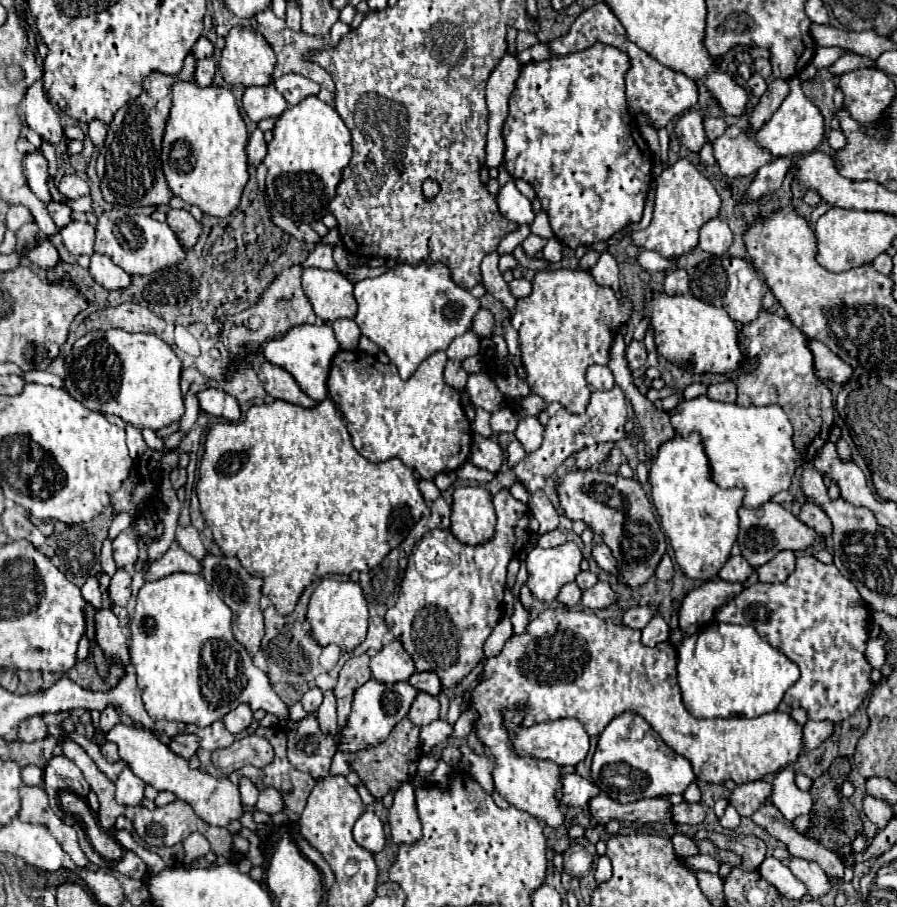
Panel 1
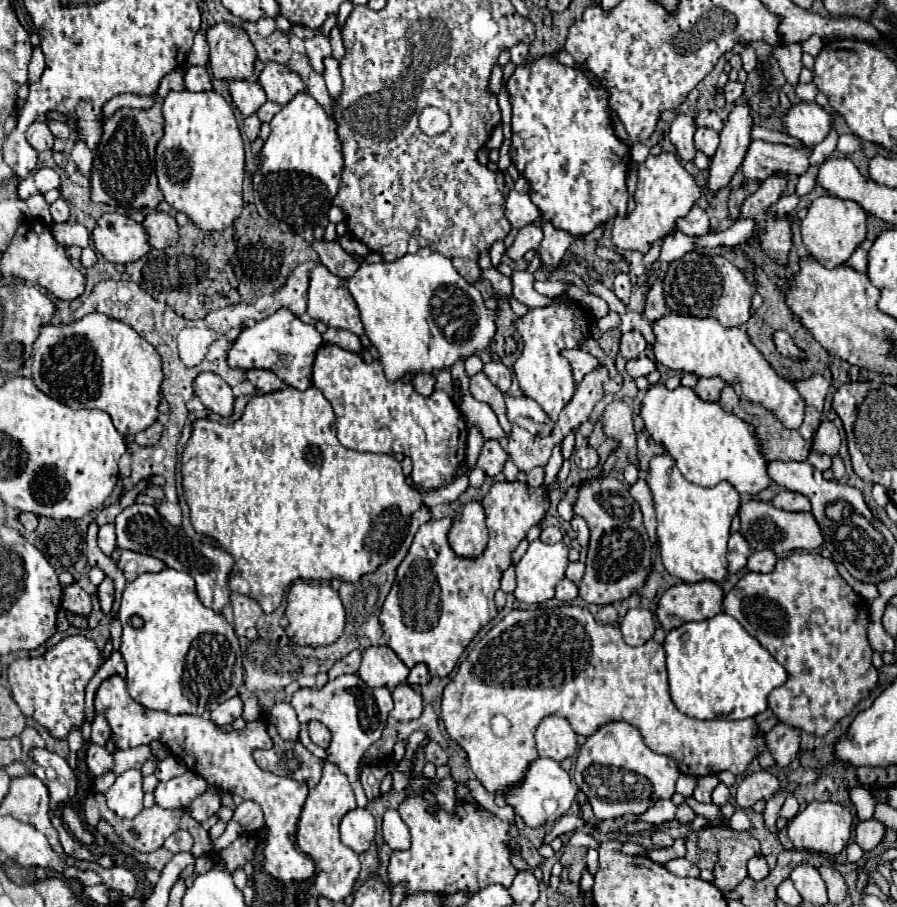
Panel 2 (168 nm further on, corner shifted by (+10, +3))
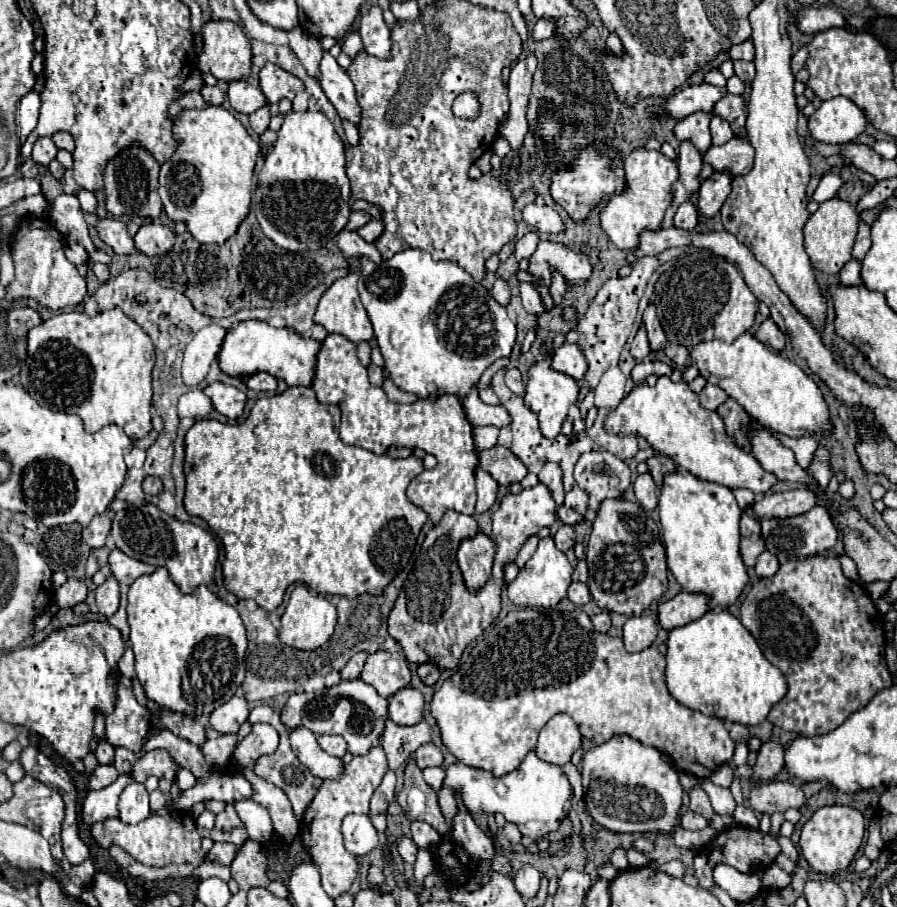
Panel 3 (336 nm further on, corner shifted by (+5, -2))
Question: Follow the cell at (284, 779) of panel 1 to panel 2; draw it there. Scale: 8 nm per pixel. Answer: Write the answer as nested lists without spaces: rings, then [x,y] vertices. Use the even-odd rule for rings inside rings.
[[[110,676],[100,684],[94,700],[94,708],[100,716],[108,720],[112,730],[112,742],[116,744],[116,748],[126,750],[126,748],[136,748],[140,744],[150,744],[152,740],[158,740],[162,744],[168,744],[168,748],[180,760],[184,760],[188,770],[204,776],[210,786],[218,786],[230,794],[238,794],[242,800],[258,802],[264,810],[264,822],[270,832],[268,844],[264,850],[264,856],[266,856],[264,870],[270,876],[278,878],[284,884],[304,882],[314,876],[314,862],[306,854],[294,848],[296,824],[298,824],[308,788],[302,782],[280,778],[272,772],[260,770],[252,758],[254,750],[272,748],[272,740],[266,732],[264,720],[248,722],[242,730],[224,732],[212,720],[206,720],[202,716],[148,710],[130,698],[126,690],[126,680],[122,680],[120,676]]]

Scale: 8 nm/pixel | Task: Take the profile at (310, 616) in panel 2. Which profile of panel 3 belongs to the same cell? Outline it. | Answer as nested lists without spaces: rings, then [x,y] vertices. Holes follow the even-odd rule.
[[[297,585],[289,597],[287,609],[281,617],[281,629],[279,629],[279,639],[295,649],[303,649],[303,651],[313,651],[321,645],[325,645],[329,641],[329,637],[333,635],[333,629],[337,625],[337,609],[335,605],[319,593],[309,591],[303,585]]]

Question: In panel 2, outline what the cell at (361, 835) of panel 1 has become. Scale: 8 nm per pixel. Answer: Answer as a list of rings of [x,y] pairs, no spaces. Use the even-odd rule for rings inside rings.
[[[354,808],[340,820],[342,844],[352,848],[356,854],[368,850],[368,846],[374,842],[374,832],[374,816],[364,808]]]

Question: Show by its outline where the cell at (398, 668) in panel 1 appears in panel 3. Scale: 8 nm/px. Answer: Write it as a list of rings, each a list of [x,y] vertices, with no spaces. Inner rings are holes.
[[[389,651],[371,653],[361,673],[361,681],[369,683],[371,687],[375,687],[375,691],[381,697],[389,699],[399,689],[407,687],[411,681],[411,671],[409,671],[405,655],[401,651],[399,653],[389,653]]]

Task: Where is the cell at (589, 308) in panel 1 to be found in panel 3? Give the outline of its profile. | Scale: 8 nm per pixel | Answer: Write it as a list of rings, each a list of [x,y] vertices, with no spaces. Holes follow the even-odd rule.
[[[545,339],[541,345],[541,353],[543,359],[533,363],[527,371],[527,389],[525,389],[525,405],[539,417],[539,425],[541,425],[541,433],[549,439],[557,437],[561,431],[561,425],[567,417],[569,407],[577,401],[579,395],[579,385],[575,379],[569,379],[569,375],[561,375],[559,371],[553,371],[551,363],[549,363],[549,355],[553,355],[553,339]]]

